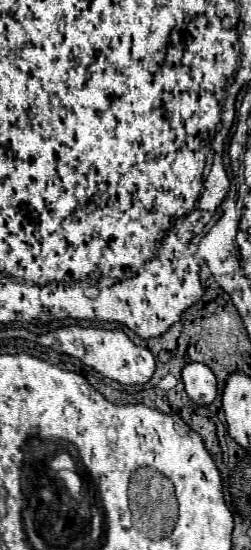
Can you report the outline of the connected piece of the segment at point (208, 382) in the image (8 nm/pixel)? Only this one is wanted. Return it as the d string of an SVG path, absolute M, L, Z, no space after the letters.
M188 363L182 369L182 381L188 397L198 405L210 405L218 395L216 375L204 363Z

